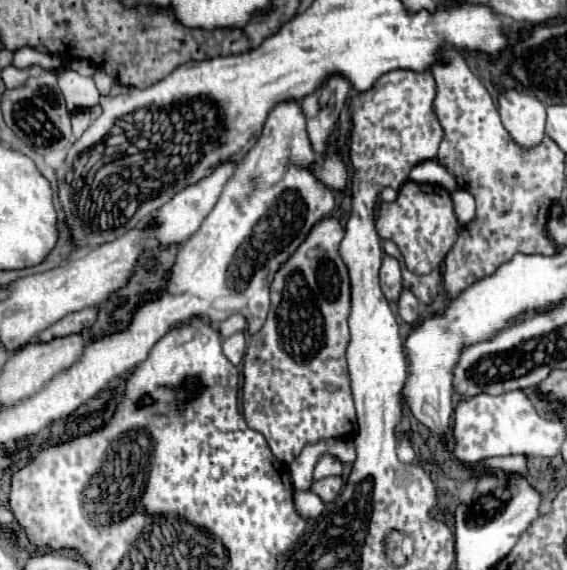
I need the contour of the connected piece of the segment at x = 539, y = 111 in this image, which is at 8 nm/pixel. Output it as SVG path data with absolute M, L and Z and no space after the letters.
M499 90L497 110L511 138L527 148L537 146L545 136L545 104L521 90Z

